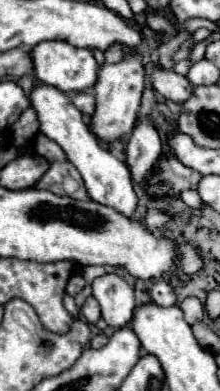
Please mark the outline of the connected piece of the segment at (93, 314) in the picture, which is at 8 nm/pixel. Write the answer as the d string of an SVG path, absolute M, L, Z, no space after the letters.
M88 297L88 299L84 301L80 313L82 313L82 317L84 317L88 323L96 323L96 321L100 319L100 305L98 305L98 301L96 301L94 297Z

